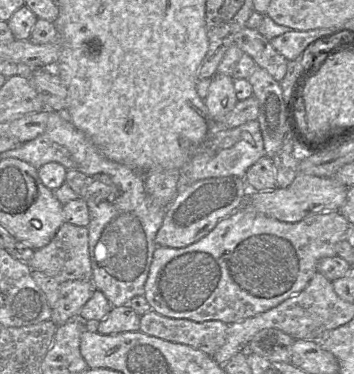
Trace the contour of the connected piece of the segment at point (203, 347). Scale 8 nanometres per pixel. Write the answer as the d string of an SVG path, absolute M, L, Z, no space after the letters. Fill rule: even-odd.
M152 310L140 317L141 332L186 344L212 357L225 343L228 325L219 320L195 322L162 316Z

